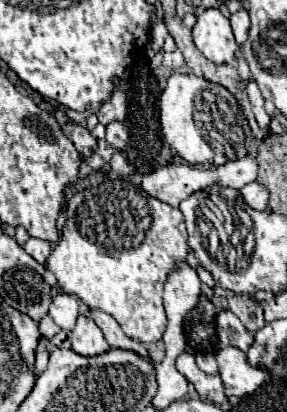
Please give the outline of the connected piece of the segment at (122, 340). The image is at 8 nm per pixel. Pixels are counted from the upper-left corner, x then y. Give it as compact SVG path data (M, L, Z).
M92 310L92 318L94 318L94 322L102 328L104 336L106 336L106 340L108 340L108 344L110 344L112 348L134 350L134 352L138 352L138 354L146 354L146 356L148 356L146 348L144 348L140 342L134 342L132 338L128 338L128 336L122 332L122 328L120 328L120 324L116 322L114 316L110 316L110 314L102 312L102 310Z

